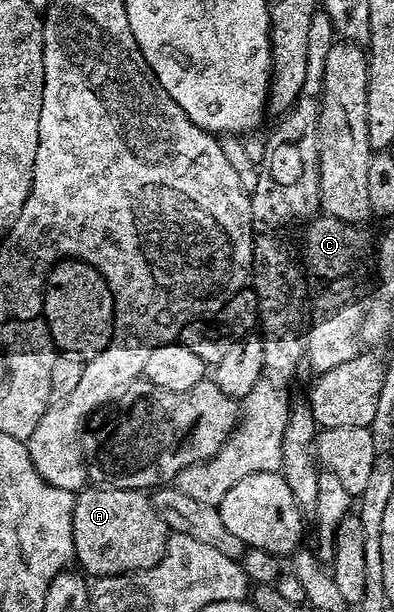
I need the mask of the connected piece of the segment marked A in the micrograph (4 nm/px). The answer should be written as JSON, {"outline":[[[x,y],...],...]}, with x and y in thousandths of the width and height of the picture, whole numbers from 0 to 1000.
{"outline":[[[221,794],[188,812],[183,873],[195,926],[221,943],[246,944],[396,925],[421,897],[426,864],[406,840],[396,840],[383,812],[368,802]]]}

